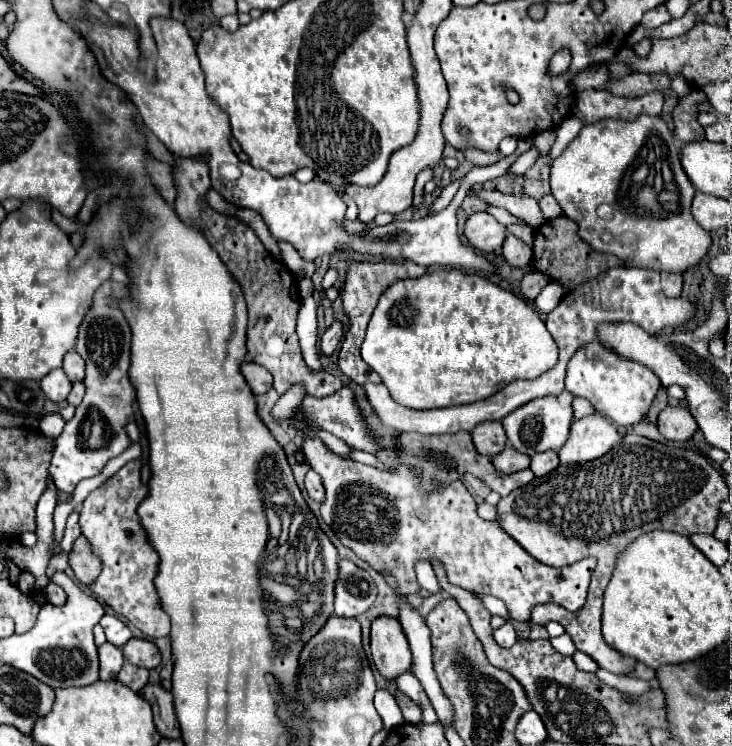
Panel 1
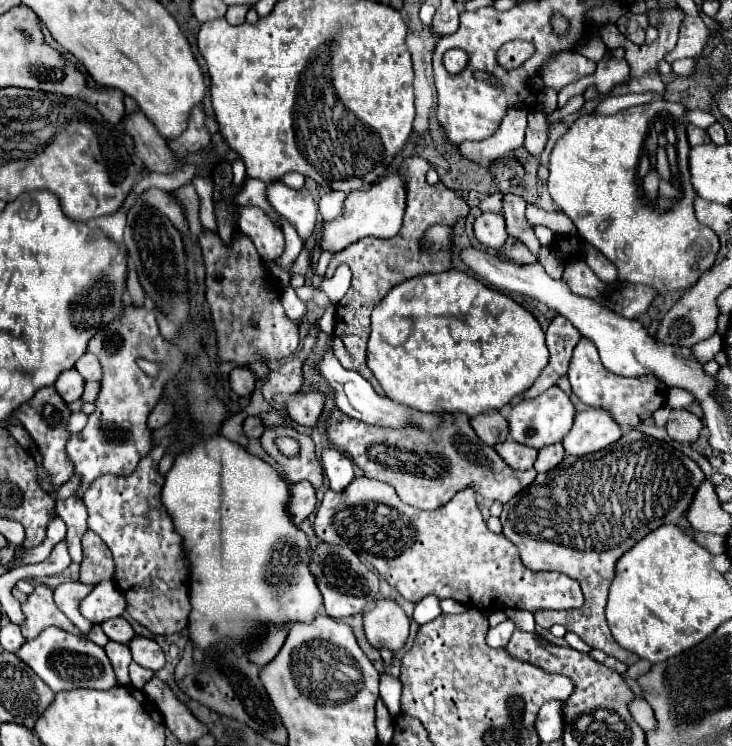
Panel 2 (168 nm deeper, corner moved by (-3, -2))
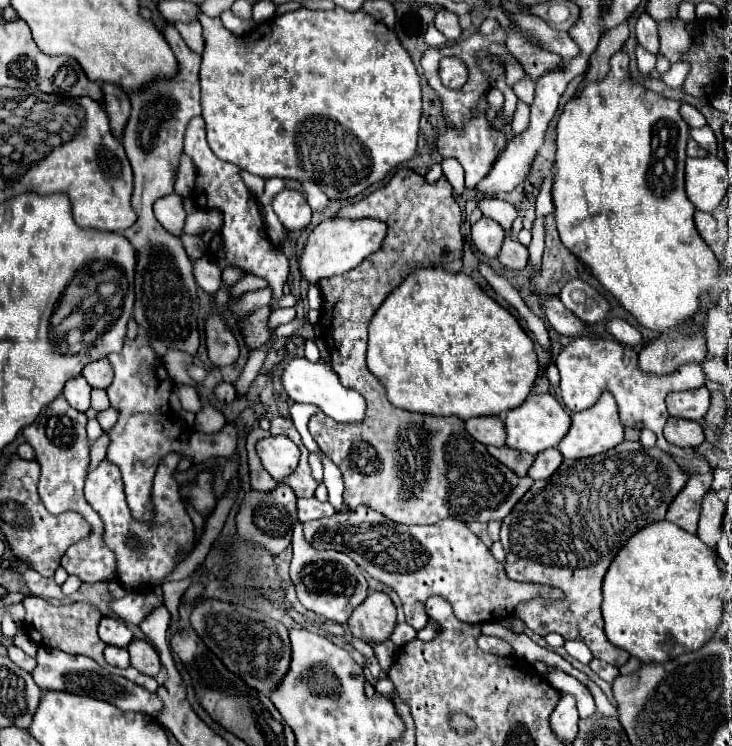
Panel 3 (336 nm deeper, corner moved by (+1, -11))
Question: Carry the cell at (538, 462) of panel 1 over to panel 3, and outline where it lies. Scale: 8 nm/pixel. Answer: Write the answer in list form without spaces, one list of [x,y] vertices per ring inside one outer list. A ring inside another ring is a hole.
[[[545,449],[543,453],[539,453],[535,457],[535,463],[529,469],[529,477],[531,479],[547,479],[555,473],[555,469],[561,465],[563,457],[559,453],[559,449]]]

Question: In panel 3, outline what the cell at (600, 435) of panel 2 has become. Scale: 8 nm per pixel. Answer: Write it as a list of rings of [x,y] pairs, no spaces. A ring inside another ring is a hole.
[[[603,393],[601,399],[593,407],[573,413],[571,429],[565,435],[565,439],[559,443],[559,451],[563,453],[565,459],[583,459],[583,457],[591,457],[591,455],[609,451],[615,445],[619,445],[621,441],[623,441],[623,425],[619,423],[615,399],[611,397],[611,393]]]

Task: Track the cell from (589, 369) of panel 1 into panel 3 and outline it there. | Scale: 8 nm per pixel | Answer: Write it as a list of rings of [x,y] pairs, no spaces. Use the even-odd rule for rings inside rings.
[[[577,337],[573,339],[555,359],[555,365],[561,373],[561,397],[569,411],[577,413],[583,409],[589,409],[597,403],[599,395],[603,391],[611,391],[611,395],[617,401],[619,407],[619,419],[623,427],[633,429],[651,429],[657,435],[657,445],[671,453],[681,455],[686,459],[697,457],[704,459],[695,451],[687,452],[679,447],[673,447],[663,437],[663,425],[669,419],[669,413],[665,409],[665,397],[671,391],[685,391],[685,389],[697,389],[705,385],[705,371],[701,363],[687,363],[675,371],[675,375],[647,375],[645,371],[639,371],[637,353],[629,345],[621,345],[613,339],[591,339],[591,337]]]

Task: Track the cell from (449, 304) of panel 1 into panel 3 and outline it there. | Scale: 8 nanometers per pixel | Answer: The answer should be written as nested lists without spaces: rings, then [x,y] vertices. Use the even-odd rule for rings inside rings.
[[[417,269],[413,271],[395,291],[389,293],[389,297],[383,301],[383,305],[375,311],[371,323],[369,323],[369,343],[367,343],[367,367],[369,371],[381,381],[381,385],[387,391],[389,401],[399,407],[399,409],[407,409],[407,411],[415,411],[415,413],[423,413],[423,415],[435,415],[435,417],[447,417],[447,415],[455,415],[459,419],[467,419],[465,427],[469,431],[469,435],[473,439],[477,439],[483,445],[493,445],[493,447],[503,447],[505,445],[505,427],[503,421],[499,417],[485,417],[485,415],[501,415],[507,413],[515,407],[519,407],[527,395],[531,393],[531,387],[535,383],[539,365],[537,365],[537,353],[533,347],[533,341],[529,339],[529,335],[521,329],[519,321],[507,311],[503,309],[497,301],[493,301],[489,295],[485,295],[479,285],[467,277],[465,273],[447,273],[443,269]]]

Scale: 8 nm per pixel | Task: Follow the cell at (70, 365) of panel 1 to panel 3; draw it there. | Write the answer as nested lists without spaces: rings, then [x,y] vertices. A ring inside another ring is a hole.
[[[99,359],[99,361],[87,363],[87,367],[83,367],[81,375],[95,389],[105,389],[113,381],[113,369],[111,369],[111,363],[107,359]]]

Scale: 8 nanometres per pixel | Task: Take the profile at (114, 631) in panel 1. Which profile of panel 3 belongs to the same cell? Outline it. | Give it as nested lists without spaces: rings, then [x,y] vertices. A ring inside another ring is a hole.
[[[103,617],[99,623],[99,637],[107,645],[115,647],[127,647],[133,641],[133,635],[129,627],[123,621],[117,621],[113,617]]]

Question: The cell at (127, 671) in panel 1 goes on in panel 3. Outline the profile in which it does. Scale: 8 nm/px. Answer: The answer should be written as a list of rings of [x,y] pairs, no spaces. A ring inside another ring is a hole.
[[[27,597],[23,601],[23,605],[25,605],[25,611],[27,611],[25,613],[25,623],[33,625],[33,629],[37,629],[41,633],[41,645],[47,645],[47,647],[51,645],[51,647],[61,649],[61,651],[71,653],[71,655],[87,655],[87,657],[95,659],[99,665],[111,674],[127,677],[129,681],[141,685],[147,691],[155,691],[159,687],[153,677],[143,675],[143,673],[135,671],[133,667],[119,669],[107,664],[103,655],[106,644],[97,637],[97,625],[101,621],[101,615],[99,615],[97,607],[91,607],[91,605],[85,605],[85,603],[71,603],[71,605],[55,607],[55,605],[51,605],[49,601],[45,601],[41,597]]]

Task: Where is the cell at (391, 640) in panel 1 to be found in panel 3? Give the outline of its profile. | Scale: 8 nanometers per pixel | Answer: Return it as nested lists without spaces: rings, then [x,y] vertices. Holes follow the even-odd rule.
[[[375,591],[353,611],[347,625],[353,637],[361,637],[365,643],[383,643],[393,635],[397,625],[395,615],[397,611],[389,595]]]

